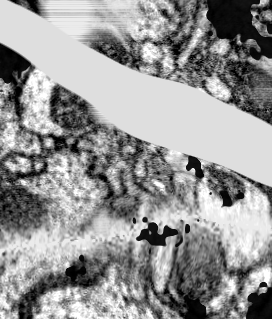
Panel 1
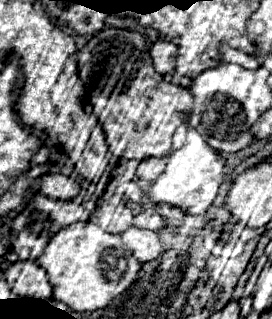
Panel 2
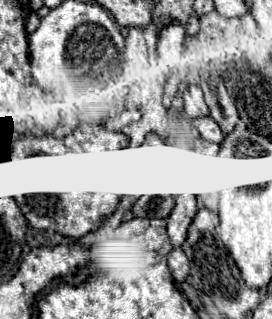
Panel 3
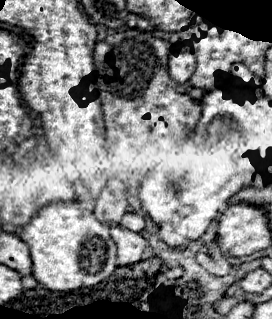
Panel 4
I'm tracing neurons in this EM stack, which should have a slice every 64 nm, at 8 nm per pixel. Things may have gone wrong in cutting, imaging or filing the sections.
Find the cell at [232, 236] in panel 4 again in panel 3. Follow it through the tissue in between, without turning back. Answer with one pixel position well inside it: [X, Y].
[130, 0]

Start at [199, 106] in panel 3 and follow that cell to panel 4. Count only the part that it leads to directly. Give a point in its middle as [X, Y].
[133, 222]

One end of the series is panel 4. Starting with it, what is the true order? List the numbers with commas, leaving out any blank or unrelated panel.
4, 2, 1, 3

